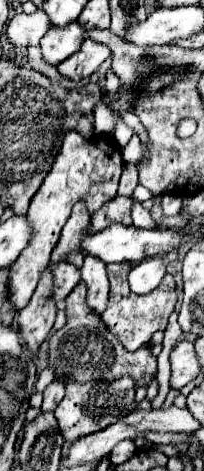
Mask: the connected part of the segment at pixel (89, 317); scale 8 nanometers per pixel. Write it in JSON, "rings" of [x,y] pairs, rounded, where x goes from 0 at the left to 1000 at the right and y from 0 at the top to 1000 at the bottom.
{"rings":[[[407,597],[358,614],[358,622],[319,635],[319,669],[328,686],[309,699],[270,703],[240,724],[240,775],[270,779],[270,800],[289,809],[446,809],[446,805],[574,805],[603,796],[642,796],[672,817],[730,817],[740,796],[770,788],[770,762],[740,754],[730,737],[691,737],[662,749],[623,745],[554,707],[534,707],[495,677],[426,656],[417,648],[426,614]]]}

